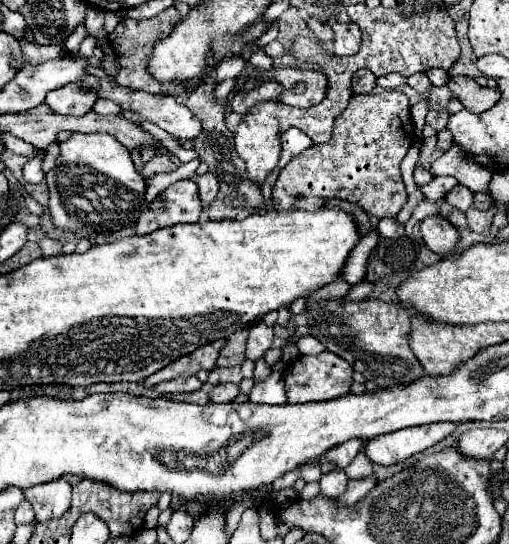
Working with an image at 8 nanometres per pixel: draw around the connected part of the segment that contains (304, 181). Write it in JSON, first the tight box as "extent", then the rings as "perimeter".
{"extent":[273,90,413,218],"perimeter":[[[387,90],[383,94],[355,94],[349,100],[349,106],[337,116],[331,140],[313,144],[289,160],[281,170],[273,188],[273,206],[277,210],[317,210],[329,198],[345,198],[357,202],[375,218],[395,218],[407,202],[399,164],[413,140],[409,100],[403,92]]]}

